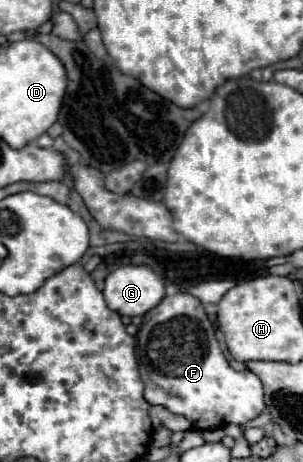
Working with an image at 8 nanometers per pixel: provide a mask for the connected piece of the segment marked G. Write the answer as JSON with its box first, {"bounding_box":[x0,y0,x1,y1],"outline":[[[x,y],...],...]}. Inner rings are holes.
{"bounding_box":[106,265,164,315],"outline":[[[126,265],[106,277],[106,305],[120,315],[146,315],[164,299],[164,283],[144,265]]]}

